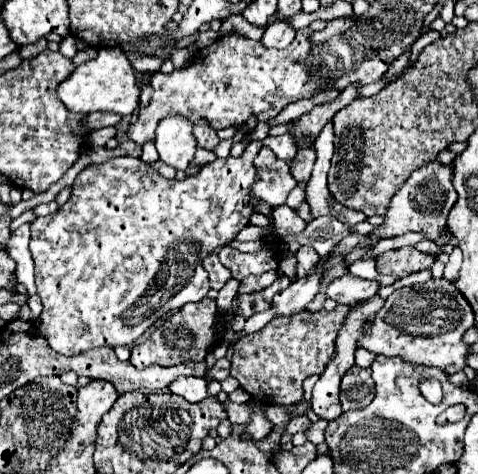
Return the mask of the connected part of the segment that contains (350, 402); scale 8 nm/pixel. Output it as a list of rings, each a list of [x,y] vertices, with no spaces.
[[[352,367],[344,377],[340,385],[340,403],[344,411],[350,409],[362,409],[370,405],[374,399],[374,381],[370,377],[370,367],[360,369]]]

